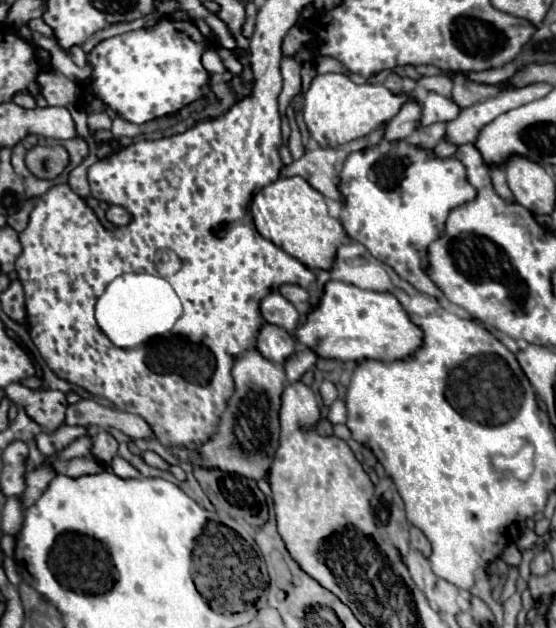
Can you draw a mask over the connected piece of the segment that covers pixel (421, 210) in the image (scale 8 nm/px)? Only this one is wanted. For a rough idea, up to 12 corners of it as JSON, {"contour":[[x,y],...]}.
{"contour":[[382,140],[346,160],[340,222],[416,290],[454,206],[456,158]]}

